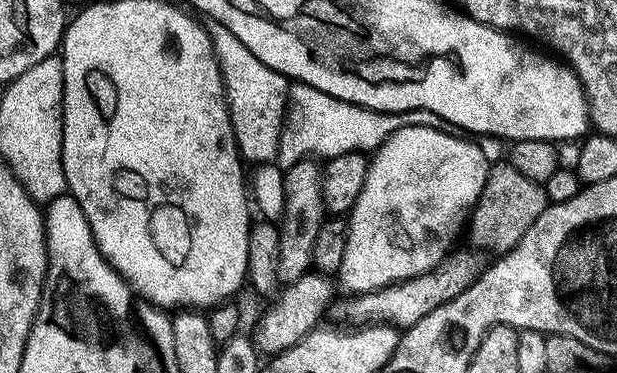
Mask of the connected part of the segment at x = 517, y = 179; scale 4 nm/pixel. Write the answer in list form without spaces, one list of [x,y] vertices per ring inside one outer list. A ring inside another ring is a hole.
[[[508,161],[490,165],[488,182],[481,192],[471,217],[471,232],[477,242],[507,242],[514,244],[523,236],[535,222],[535,218],[543,214],[549,205],[548,189],[533,180],[526,178],[519,170],[508,164]]]

